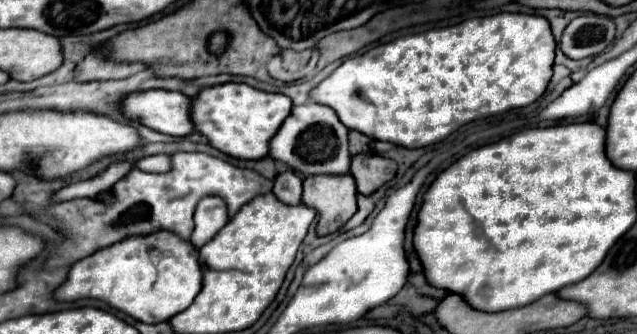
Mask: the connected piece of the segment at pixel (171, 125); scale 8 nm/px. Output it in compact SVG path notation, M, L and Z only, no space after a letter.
M149 89L129 93L121 101L121 109L125 109L125 117L131 121L139 121L149 129L161 127L153 131L177 137L193 131L193 123L189 119L189 97L179 91Z

